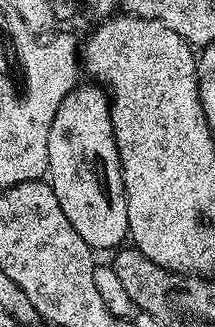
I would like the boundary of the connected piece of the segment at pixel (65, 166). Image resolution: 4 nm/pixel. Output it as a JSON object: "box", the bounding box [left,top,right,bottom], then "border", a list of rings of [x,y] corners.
{"box":[47,84,129,251],"border":[[[78,84],[55,111],[51,135],[47,135],[47,181],[53,186],[59,207],[63,207],[63,215],[79,231],[79,239],[94,251],[113,251],[129,235],[127,195],[109,114],[110,98],[100,84],[88,84]]]}

